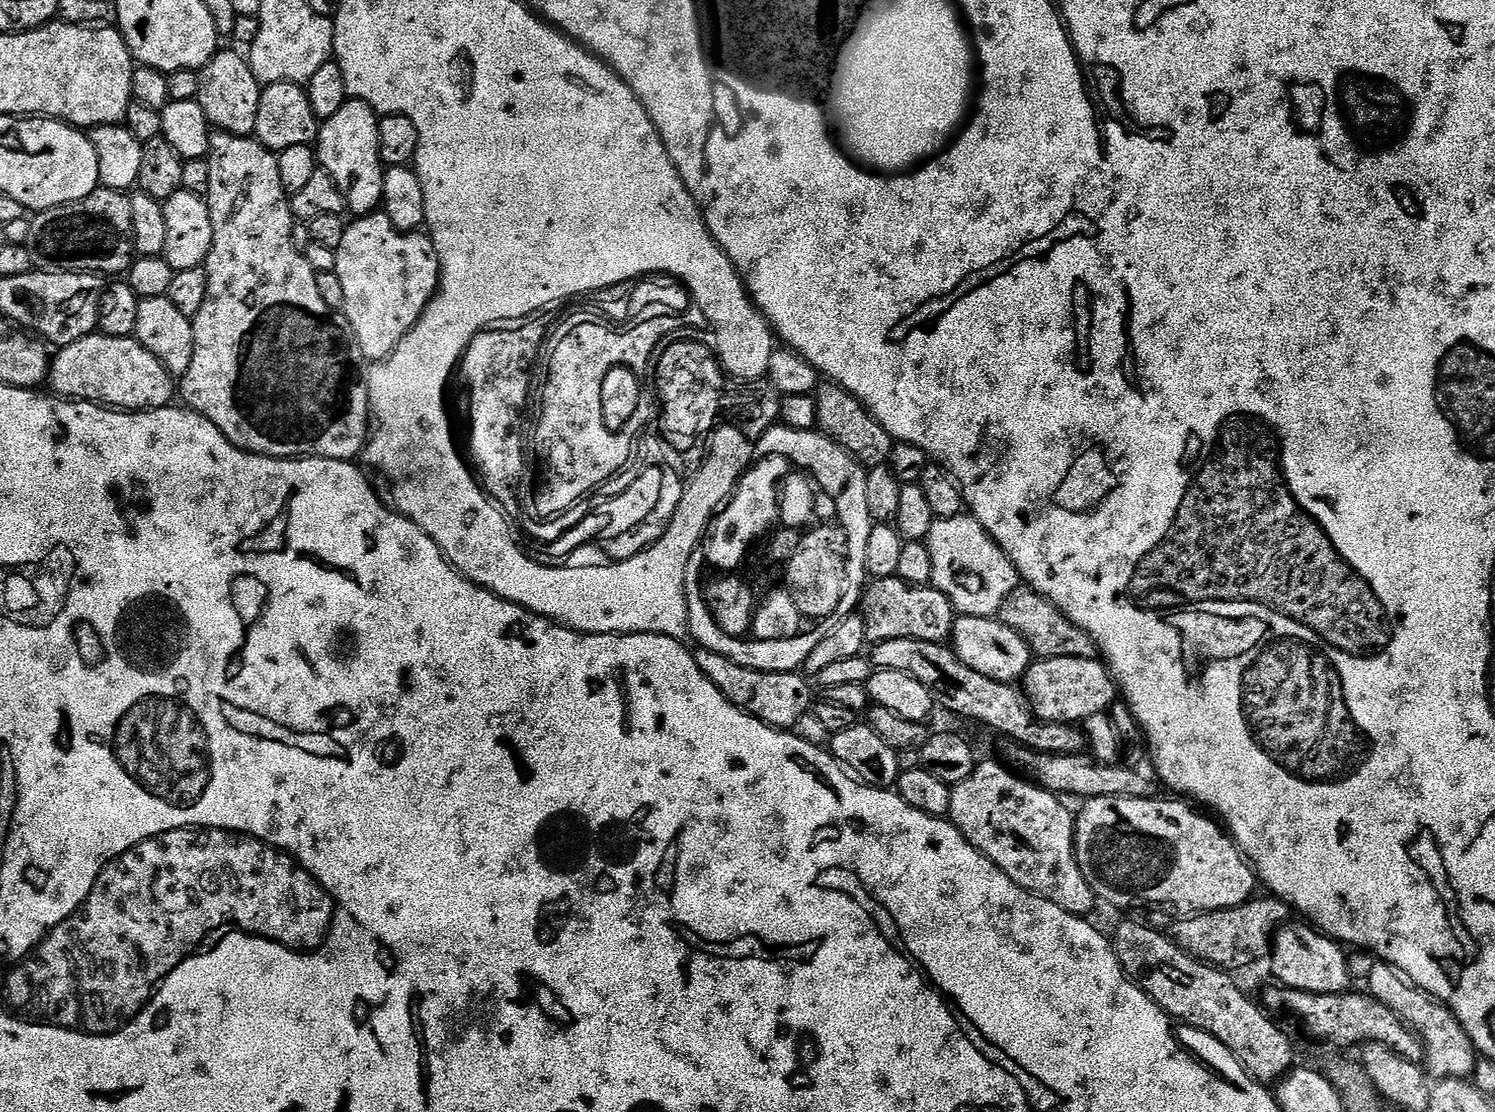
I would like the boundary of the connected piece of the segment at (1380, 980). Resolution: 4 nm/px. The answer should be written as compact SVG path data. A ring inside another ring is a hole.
M1377 962L1366 977L1368 995L1378 998L1378 1002L1390 1006L1404 1024L1420 1035L1424 1044L1424 1062L1429 1077L1441 1080L1468 1080L1473 1075L1478 1053L1470 1042L1470 1034L1462 1030L1462 1022L1448 1009L1447 1004L1435 1000L1429 992L1424 992L1411 980L1400 975L1390 964Z

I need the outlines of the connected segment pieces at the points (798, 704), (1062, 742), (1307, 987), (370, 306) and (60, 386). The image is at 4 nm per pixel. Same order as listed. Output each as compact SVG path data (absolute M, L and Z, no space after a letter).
M700 646L697 649L694 655L698 662L698 670L702 670L702 674L706 674L710 682L714 682L714 686L718 686L720 693L734 707L742 709L756 720L761 720L771 728L792 730L807 712L809 715L814 704L813 685L800 672L750 670L746 666L738 666L738 662L722 654L713 652L711 648Z
M890 638L886 642L875 645L871 649L870 659L873 669L882 670L902 670L910 674L910 678L918 678L926 690L930 690L933 701L940 704L948 712L953 712L956 716L965 716L968 720L977 720L980 724L985 724L988 728L993 728L996 732L1001 732L1004 736L1009 736L1009 741L1022 744L1026 748L1033 748L1036 752L1046 752L1048 754L1074 754L1081 755L1089 747L1088 737L1085 736L1083 727L1075 724L1051 724L1045 720L1039 720L1032 707L1028 705L1028 699L1024 697L1023 691L1016 684L1003 684L994 678L986 678L986 674L978 674L978 670L970 670L966 662L962 662L956 657L947 643L922 642L918 638Z
M1289 922L1280 925L1272 938L1270 965L1279 983L1285 988L1313 992L1314 994L1338 994L1349 991L1354 978L1348 969L1348 952L1337 941L1307 922Z
M383 210L369 212L366 216L356 216L348 224L346 235L342 237L342 246L336 249L336 277L342 282L344 317L350 322L358 338L365 361L385 360L395 352L398 342L422 318L426 306L440 287L440 254L432 244L431 236L423 231L400 232L390 222Z
M103 334L78 338L78 342L63 345L52 357L46 384L61 398L87 400L89 404L103 404L129 412L169 407L173 403L172 395L175 397L178 392L177 381L146 346L131 336Z

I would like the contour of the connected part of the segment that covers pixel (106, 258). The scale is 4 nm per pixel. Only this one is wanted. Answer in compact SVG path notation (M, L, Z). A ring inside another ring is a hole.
M103 186L86 198L62 206L54 206L31 217L27 246L32 251L32 263L37 269L50 272L94 272L112 278L115 272L127 273L132 266L134 221L125 193Z

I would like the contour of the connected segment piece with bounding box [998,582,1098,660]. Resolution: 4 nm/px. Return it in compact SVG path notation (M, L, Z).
M1017 583L1016 588L1010 590L1010 594L1006 594L998 619L1006 626L1010 626L1010 630L1022 636L1029 650L1032 651L1033 657L1042 660L1050 658L1097 659L1098 649L1091 634L1074 626L1074 622L1070 622L1070 618L1066 618L1066 614L1062 614L1058 606L1051 604L1045 596L1038 594L1026 583Z

